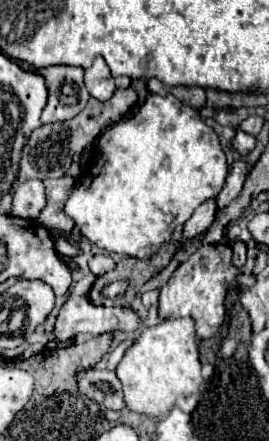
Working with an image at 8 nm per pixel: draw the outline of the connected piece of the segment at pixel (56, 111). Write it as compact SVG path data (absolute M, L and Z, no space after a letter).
M51 65L45 69L37 69L37 73L45 79L49 91L49 101L41 115L43 123L65 121L85 109L89 91L83 83L85 71L81 67Z

